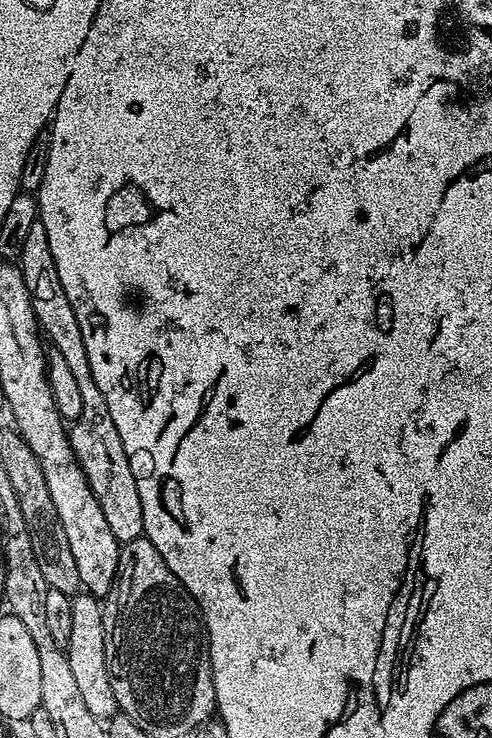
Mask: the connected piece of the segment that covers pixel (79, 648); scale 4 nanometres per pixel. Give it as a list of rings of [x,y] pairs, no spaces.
[[[77,594],[72,597],[70,606],[70,638],[66,645],[70,671],[74,673],[74,683],[82,693],[82,699],[86,701],[86,707],[90,709],[90,714],[94,714],[97,720],[107,722],[117,715],[116,699],[114,698],[114,686],[110,686],[108,677],[108,667],[106,666],[106,612],[101,601],[97,597],[87,594]]]

